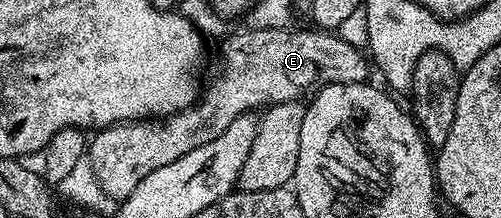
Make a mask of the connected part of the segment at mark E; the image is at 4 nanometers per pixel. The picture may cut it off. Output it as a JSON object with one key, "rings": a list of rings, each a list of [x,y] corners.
{"rings":[[[317,28],[244,29],[230,38],[220,39],[217,75],[206,86],[204,83],[192,106],[160,120],[119,122],[115,126],[106,126],[88,139],[87,157],[95,172],[95,180],[99,180],[107,196],[118,200],[131,196],[131,191],[150,172],[156,172],[163,168],[163,164],[171,164],[171,160],[179,160],[179,156],[187,156],[187,152],[215,140],[215,136],[220,136],[231,120],[257,108],[253,106],[265,108],[275,102],[296,102],[304,90],[312,91],[331,84],[370,81],[370,59],[364,53],[361,55],[347,39],[340,38],[340,33],[322,32]]]}

